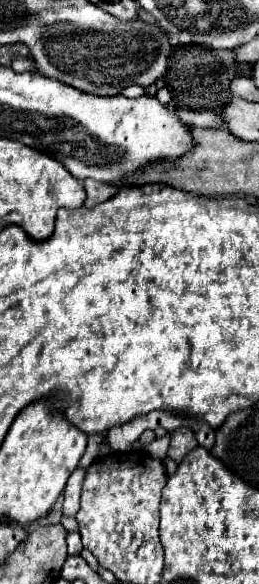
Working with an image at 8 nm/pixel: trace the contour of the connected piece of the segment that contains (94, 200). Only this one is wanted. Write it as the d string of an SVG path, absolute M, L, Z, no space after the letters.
M87 179L83 185L85 185L85 193L87 193L85 207L95 207L95 205L107 201L109 197L113 197L113 195L117 193L117 187L115 187L115 185L99 183L99 181L95 181L95 179Z

